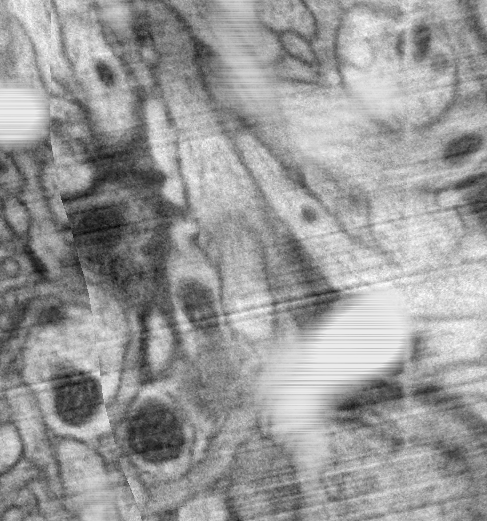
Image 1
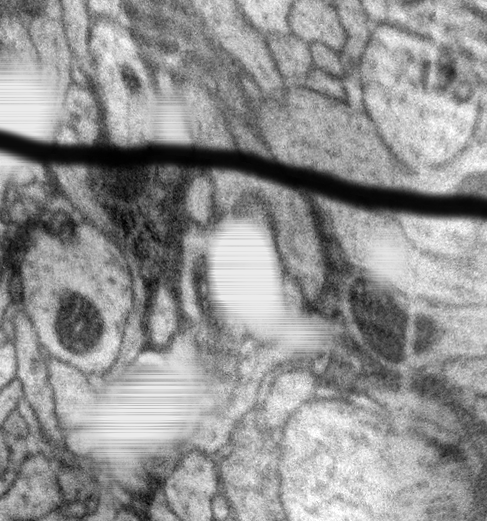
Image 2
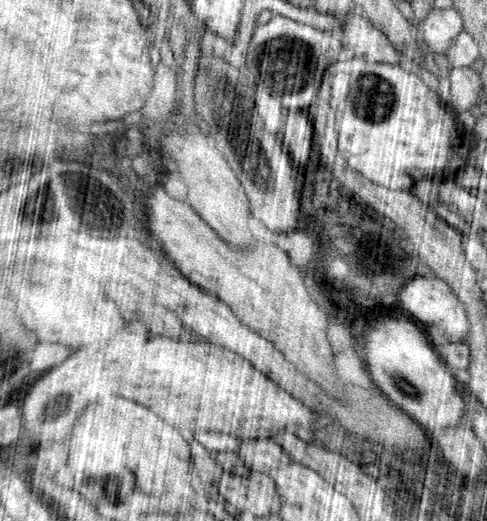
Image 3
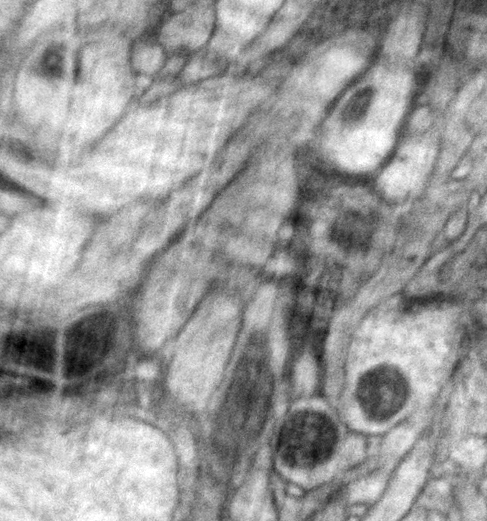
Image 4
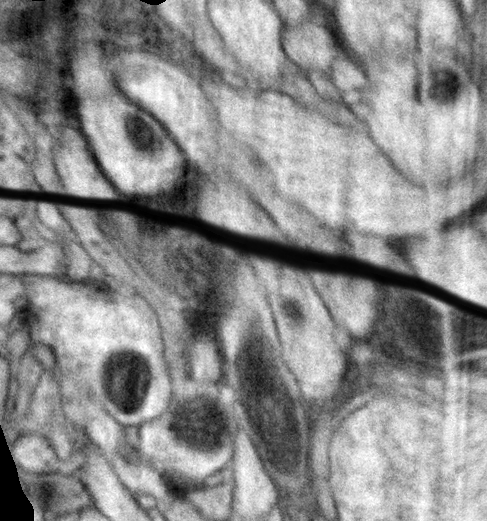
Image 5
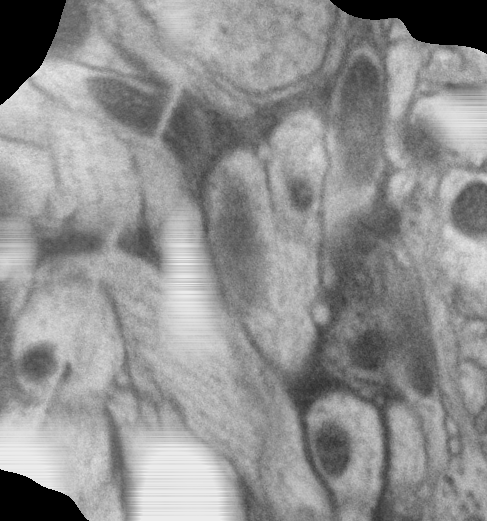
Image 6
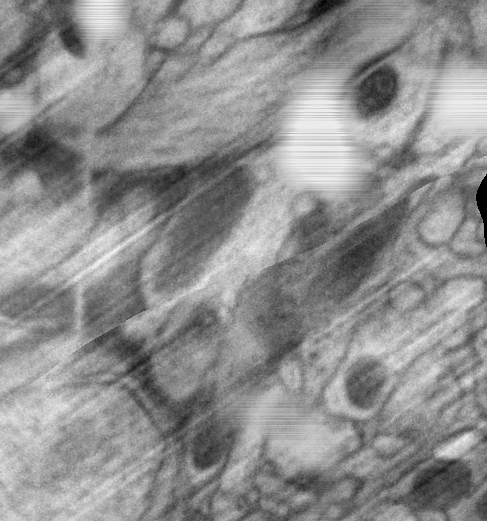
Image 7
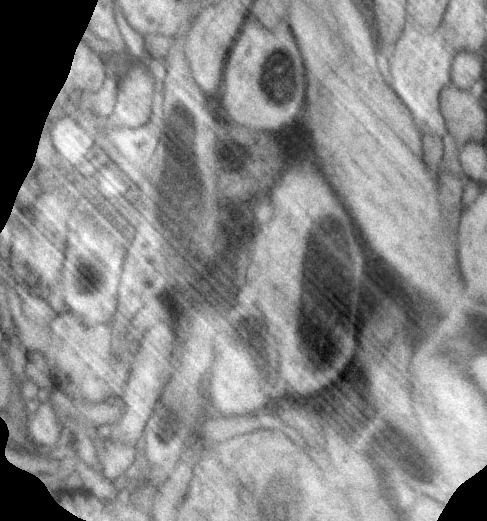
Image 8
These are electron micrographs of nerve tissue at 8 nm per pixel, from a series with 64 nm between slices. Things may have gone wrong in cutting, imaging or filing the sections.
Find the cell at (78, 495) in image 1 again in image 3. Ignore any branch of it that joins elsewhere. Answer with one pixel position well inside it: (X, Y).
(365, 41)

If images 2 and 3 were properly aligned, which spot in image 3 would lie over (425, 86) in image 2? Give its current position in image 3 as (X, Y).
(130, 476)

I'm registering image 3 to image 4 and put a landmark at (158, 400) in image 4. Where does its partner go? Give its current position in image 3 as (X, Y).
(147, 133)

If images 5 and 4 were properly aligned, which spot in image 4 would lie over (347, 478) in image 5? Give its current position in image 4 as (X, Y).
(160, 490)

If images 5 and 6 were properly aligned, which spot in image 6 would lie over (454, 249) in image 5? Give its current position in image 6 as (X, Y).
(99, 219)

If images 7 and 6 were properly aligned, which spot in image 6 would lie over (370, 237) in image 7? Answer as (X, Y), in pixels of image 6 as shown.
(413, 339)

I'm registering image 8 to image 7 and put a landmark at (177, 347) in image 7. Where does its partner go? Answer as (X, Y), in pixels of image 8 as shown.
(256, 365)

